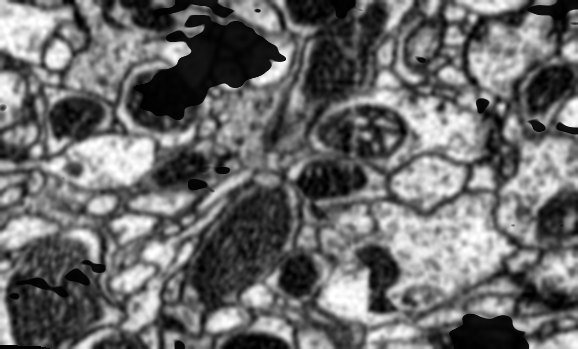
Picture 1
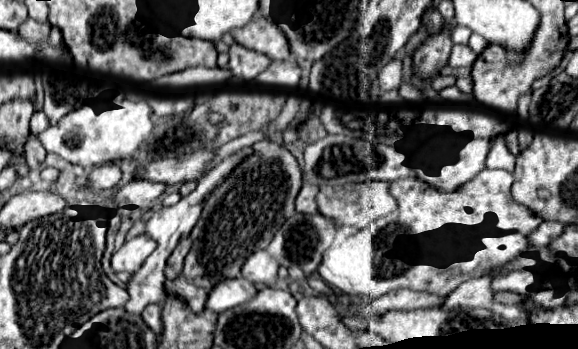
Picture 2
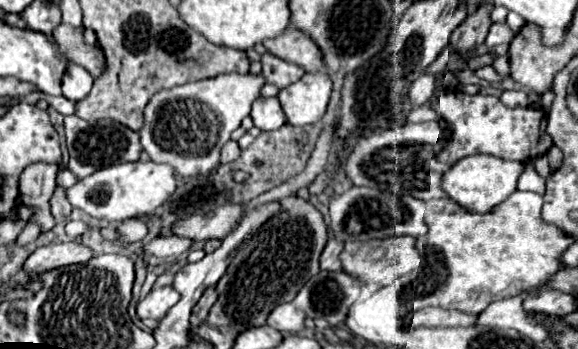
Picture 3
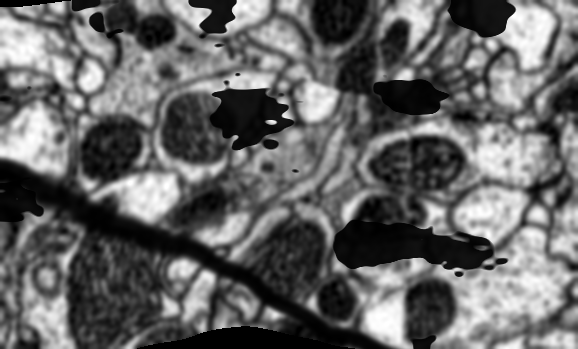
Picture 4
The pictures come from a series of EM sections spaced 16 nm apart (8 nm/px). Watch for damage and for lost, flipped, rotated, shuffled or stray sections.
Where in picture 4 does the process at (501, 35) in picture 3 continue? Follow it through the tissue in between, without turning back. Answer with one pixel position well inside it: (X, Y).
(478, 58)

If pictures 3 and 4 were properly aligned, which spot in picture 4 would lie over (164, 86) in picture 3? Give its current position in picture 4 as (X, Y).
(177, 82)

